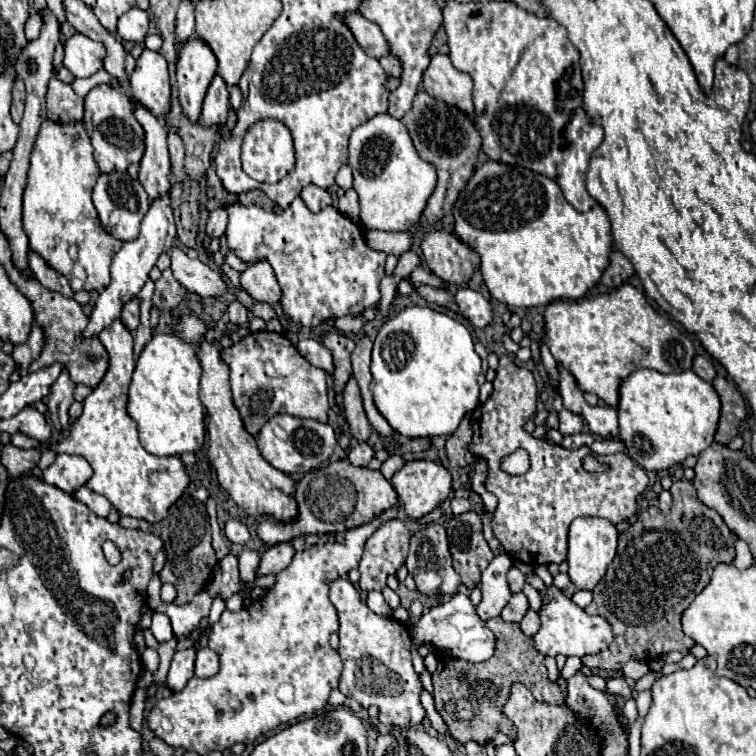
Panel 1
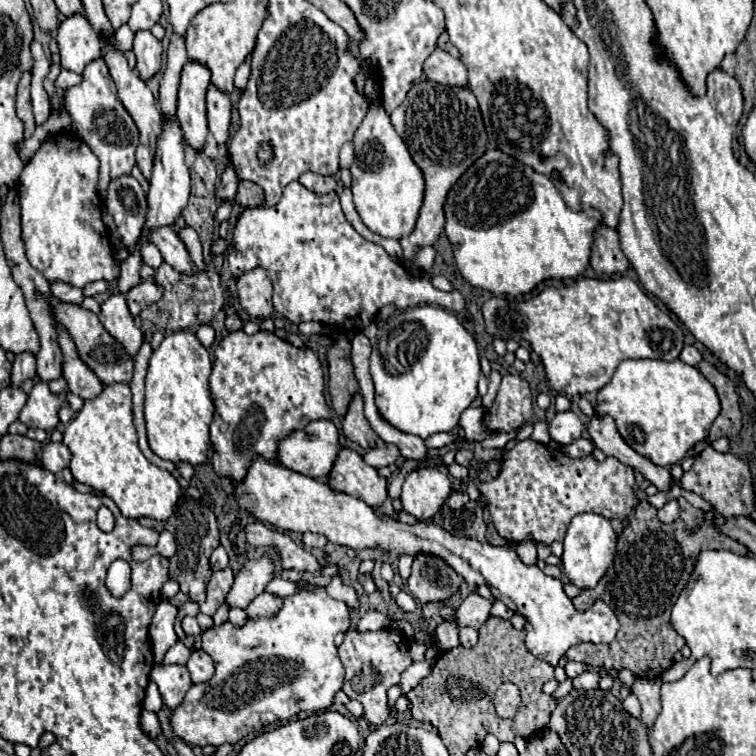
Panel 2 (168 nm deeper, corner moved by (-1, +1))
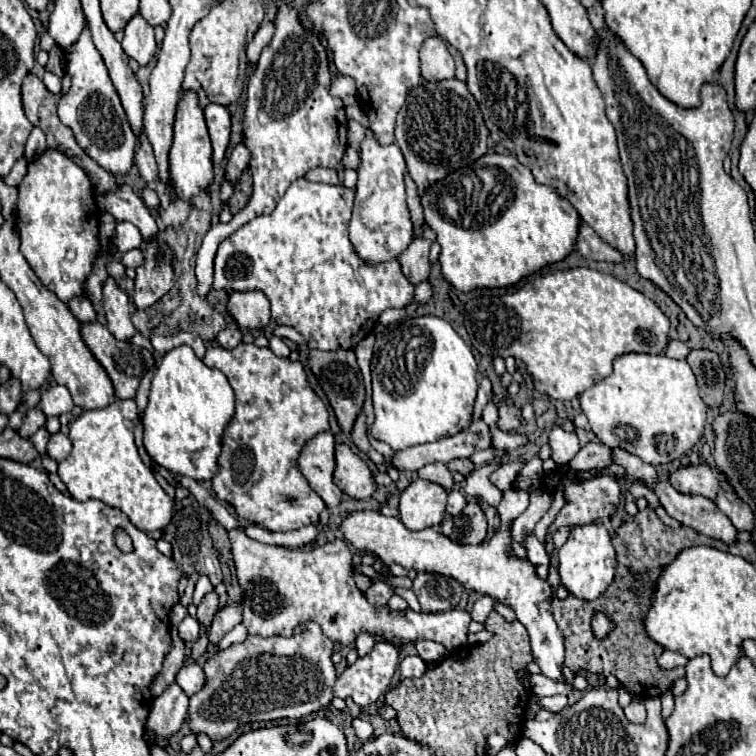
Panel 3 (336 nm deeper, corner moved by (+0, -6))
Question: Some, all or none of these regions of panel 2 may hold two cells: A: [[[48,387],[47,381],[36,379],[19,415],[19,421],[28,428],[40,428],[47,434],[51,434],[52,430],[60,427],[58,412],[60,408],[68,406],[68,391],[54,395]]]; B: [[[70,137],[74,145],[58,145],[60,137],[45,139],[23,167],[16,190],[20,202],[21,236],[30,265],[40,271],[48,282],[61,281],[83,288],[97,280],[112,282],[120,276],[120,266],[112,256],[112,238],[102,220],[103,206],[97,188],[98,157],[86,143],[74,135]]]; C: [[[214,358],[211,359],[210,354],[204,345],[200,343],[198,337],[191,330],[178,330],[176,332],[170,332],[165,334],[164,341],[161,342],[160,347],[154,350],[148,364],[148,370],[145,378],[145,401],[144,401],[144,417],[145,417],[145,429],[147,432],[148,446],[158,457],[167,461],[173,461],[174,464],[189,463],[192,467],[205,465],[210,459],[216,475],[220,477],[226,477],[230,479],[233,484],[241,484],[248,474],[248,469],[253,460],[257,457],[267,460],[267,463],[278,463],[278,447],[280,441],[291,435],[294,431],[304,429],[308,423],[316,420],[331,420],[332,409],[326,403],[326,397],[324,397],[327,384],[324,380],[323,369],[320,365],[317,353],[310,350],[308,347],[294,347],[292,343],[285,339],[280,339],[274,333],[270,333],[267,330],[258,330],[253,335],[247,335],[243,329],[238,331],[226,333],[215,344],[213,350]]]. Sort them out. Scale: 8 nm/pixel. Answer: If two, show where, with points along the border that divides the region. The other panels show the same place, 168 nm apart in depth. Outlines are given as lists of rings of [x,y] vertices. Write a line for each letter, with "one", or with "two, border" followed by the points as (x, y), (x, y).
A: one
B: one
C: two, border (212, 359), (211, 372), (208, 378), (214, 406), (208, 428), (211, 446), (210, 458)

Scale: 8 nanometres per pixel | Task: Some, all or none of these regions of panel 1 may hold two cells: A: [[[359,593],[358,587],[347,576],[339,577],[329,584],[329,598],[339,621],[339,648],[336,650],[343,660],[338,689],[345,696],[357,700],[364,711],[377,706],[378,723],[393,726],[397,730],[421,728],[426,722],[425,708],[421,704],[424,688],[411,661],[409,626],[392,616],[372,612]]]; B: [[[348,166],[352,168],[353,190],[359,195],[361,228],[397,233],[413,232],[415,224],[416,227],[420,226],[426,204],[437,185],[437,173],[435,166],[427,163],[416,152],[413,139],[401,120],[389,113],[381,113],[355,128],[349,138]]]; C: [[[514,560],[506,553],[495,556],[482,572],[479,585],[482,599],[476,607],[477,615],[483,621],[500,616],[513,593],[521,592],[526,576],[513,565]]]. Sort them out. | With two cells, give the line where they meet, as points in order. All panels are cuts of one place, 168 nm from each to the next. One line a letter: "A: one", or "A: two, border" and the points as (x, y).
A: one
B: one
C: two, border (513, 565), (505, 574), (506, 582), (512, 593)

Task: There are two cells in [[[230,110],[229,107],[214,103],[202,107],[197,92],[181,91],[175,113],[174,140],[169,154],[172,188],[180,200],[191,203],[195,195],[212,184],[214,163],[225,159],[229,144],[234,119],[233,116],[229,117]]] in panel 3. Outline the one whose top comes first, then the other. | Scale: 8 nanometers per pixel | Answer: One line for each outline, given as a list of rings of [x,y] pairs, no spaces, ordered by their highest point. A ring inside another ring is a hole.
[[[181,91],[175,113],[174,140],[169,154],[169,163],[172,188],[177,198],[188,203],[191,203],[201,190],[208,189],[214,180],[213,149],[203,110],[197,92]]]
[[[208,103],[203,110],[212,143],[214,163],[220,163],[225,159],[231,134],[231,123],[234,119],[233,116],[229,117],[230,110],[229,107],[214,103]]]

